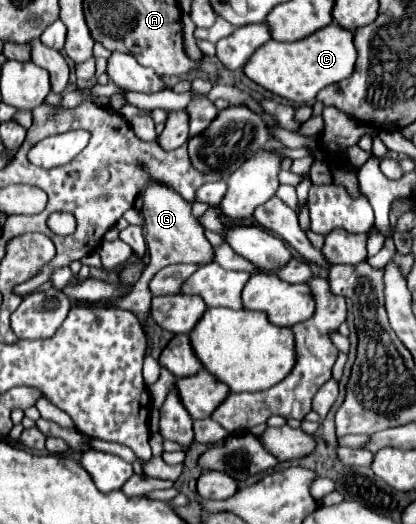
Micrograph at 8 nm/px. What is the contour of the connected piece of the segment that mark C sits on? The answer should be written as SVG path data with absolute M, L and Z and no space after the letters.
M328 24L298 42L268 40L254 52L254 56L242 66L242 70L252 82L270 90L272 94L282 96L290 102L306 104L312 102L316 94L328 84L348 78L352 74L354 62L356 48L352 42L352 32L338 24Z

